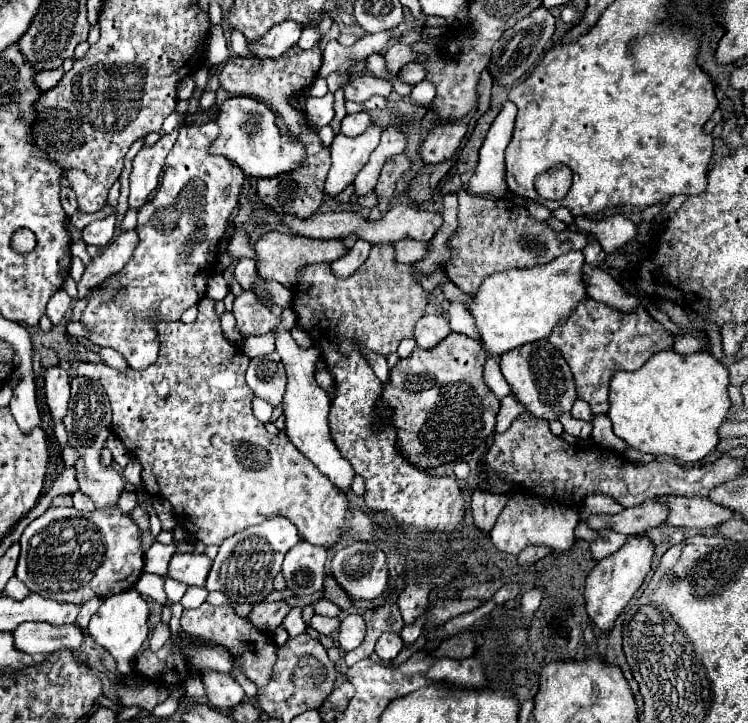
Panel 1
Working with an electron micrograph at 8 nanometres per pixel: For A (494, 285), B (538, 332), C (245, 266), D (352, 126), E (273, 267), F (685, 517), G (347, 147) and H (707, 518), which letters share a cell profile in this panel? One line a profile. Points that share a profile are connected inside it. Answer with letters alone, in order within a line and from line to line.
A B
C
D
E
F H
G

